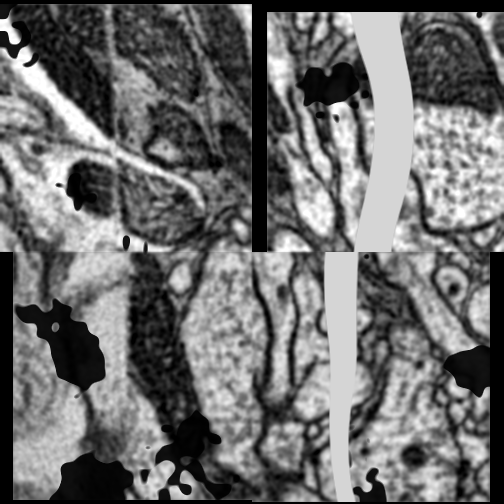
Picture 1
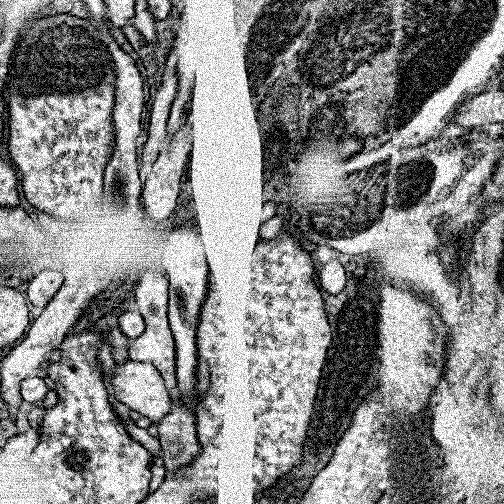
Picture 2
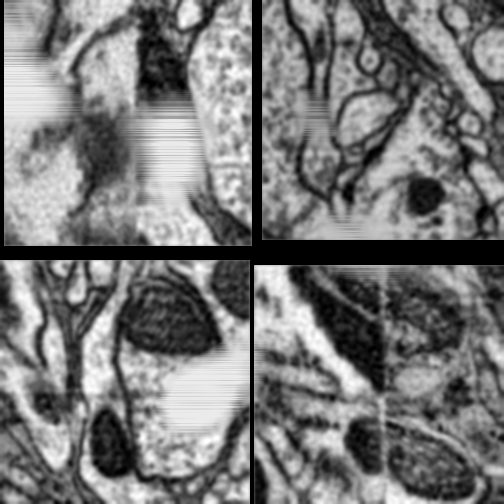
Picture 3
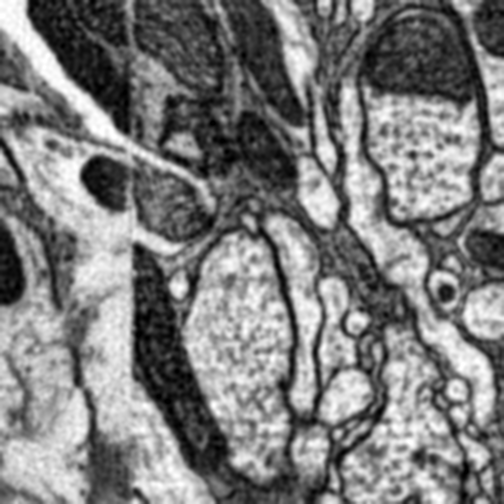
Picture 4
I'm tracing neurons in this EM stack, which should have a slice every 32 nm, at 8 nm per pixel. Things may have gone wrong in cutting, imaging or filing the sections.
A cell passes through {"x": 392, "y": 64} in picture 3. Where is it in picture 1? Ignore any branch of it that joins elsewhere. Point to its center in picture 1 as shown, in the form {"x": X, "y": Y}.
{"x": 374, "y": 335}

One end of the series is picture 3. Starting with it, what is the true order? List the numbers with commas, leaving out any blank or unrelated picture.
3, 2, 1, 4

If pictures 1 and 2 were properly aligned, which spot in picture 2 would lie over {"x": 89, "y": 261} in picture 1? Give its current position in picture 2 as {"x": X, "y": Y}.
{"x": 424, "y": 263}

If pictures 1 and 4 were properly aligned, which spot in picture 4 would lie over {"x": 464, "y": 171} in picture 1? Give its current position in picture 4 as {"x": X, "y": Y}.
{"x": 430, "y": 161}

